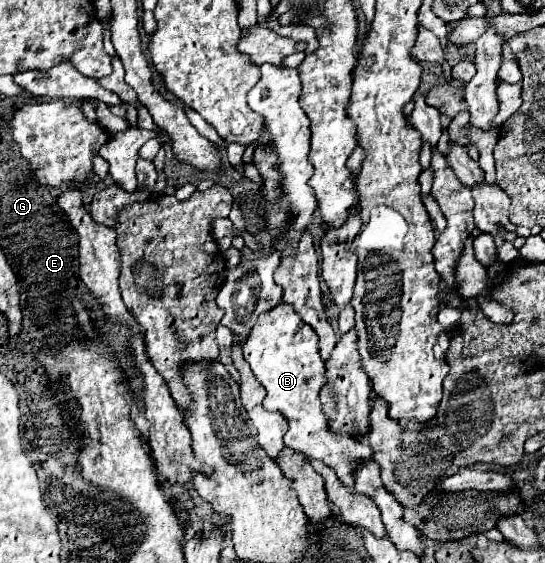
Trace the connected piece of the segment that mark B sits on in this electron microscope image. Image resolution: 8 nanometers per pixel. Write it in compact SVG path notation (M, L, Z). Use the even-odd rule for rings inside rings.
M278 304L272 312L264 312L252 328L252 336L242 346L244 358L250 364L256 380L266 388L264 408L280 412L288 420L288 432L284 444L294 452L300 452L312 460L320 460L336 470L342 484L354 490L354 472L360 464L372 458L372 448L368 440L352 440L352 436L336 436L328 424L324 424L324 414L320 408L318 392L326 384L324 380L324 362L318 354L316 332L308 328L296 316L290 304Z

